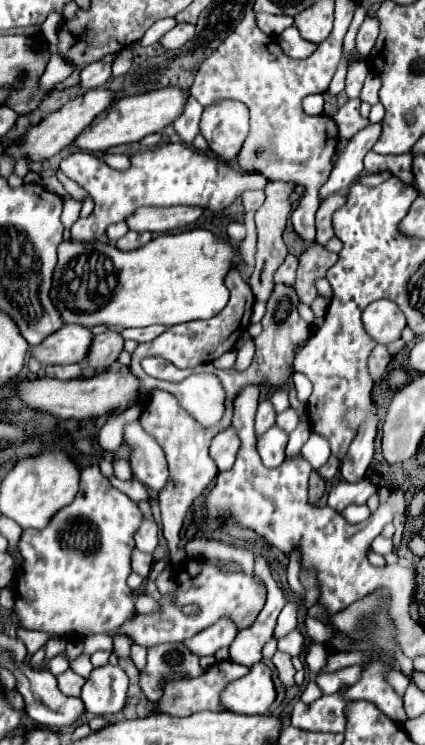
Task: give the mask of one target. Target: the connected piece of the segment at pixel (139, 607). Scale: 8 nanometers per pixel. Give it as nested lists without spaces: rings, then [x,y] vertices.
[[[143,593],[138,594],[135,603],[135,609],[137,613],[139,614],[154,613],[155,611],[158,611],[159,608],[160,606],[158,605],[158,602],[155,599],[148,597]]]

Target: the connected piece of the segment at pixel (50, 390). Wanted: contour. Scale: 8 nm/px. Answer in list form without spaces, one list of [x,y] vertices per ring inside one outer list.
[[[113,363],[105,373],[91,379],[23,379],[17,383],[17,397],[35,411],[47,411],[59,419],[95,419],[117,407],[129,407],[139,393],[139,381],[129,367]]]

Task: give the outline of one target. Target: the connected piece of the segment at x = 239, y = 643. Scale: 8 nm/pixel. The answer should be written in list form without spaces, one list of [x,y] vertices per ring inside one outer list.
[[[265,557],[255,559],[254,571],[267,585],[267,603],[265,603],[263,611],[259,613],[259,617],[255,619],[255,623],[247,629],[241,629],[229,647],[229,659],[237,661],[245,667],[253,667],[255,663],[259,663],[263,659],[261,649],[269,639],[273,639],[275,621],[285,605],[283,591],[277,587],[275,579],[271,577],[269,567],[265,565]]]

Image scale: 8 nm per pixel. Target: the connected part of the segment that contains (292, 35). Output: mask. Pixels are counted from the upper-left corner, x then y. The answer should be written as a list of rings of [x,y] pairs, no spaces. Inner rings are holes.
[[[291,25],[289,29],[285,29],[279,35],[279,43],[281,43],[285,55],[289,55],[293,59],[307,59],[317,49],[315,43],[309,43],[307,39],[301,39],[301,35],[299,35],[295,25]]]

